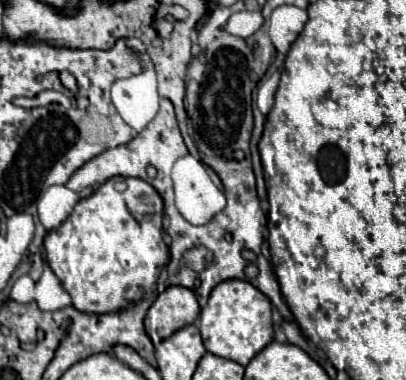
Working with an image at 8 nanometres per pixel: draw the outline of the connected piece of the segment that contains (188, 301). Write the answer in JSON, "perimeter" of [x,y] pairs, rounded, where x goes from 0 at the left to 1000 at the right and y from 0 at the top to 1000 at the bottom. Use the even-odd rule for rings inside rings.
{"perimeter":[[[416,753],[387,779],[357,837],[357,868],[377,905],[416,889],[431,868],[475,853],[490,832],[490,795],[475,763],[451,753]]]}

